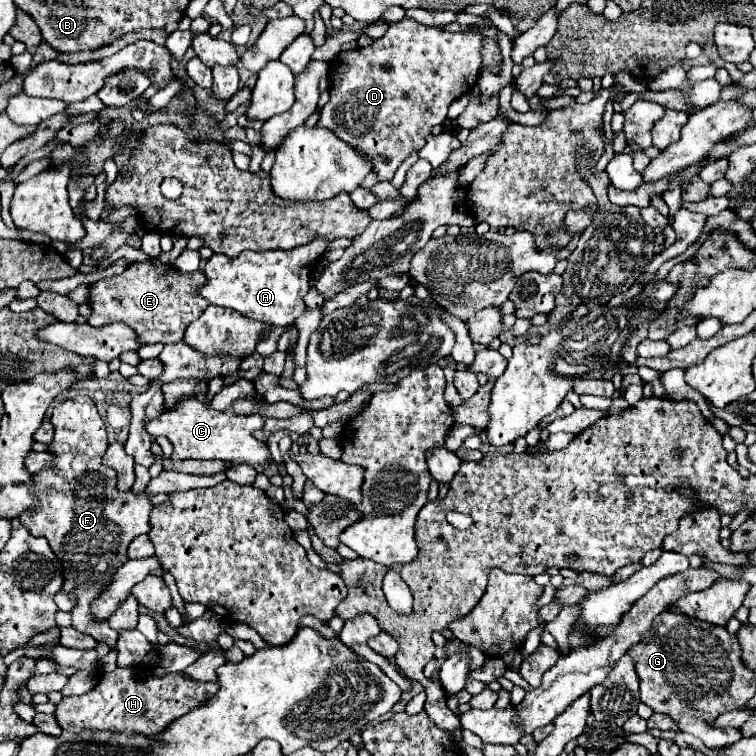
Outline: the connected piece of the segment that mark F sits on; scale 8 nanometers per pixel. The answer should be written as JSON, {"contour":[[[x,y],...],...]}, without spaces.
{"contour":[[[79,396],[75,400],[65,400],[55,404],[53,416],[53,440],[49,444],[49,452],[55,456],[53,466],[41,470],[33,476],[33,492],[37,492],[37,506],[21,512],[21,524],[31,532],[31,536],[47,538],[51,550],[57,554],[63,564],[65,574],[65,592],[77,594],[77,604],[73,608],[73,628],[89,634],[97,642],[105,642],[109,648],[117,642],[117,632],[133,630],[137,626],[137,610],[139,604],[129,596],[119,610],[107,622],[93,622],[89,616],[89,604],[97,598],[109,584],[113,572],[127,562],[127,546],[129,542],[149,532],[149,512],[151,502],[149,494],[171,494],[185,492],[191,488],[205,488],[223,482],[225,472],[213,476],[193,476],[183,472],[161,472],[161,476],[153,478],[147,486],[147,494],[135,496],[129,492],[119,492],[115,488],[117,474],[115,470],[101,464],[101,456],[105,454],[109,442],[105,424],[97,412],[95,402],[89,396]]]}

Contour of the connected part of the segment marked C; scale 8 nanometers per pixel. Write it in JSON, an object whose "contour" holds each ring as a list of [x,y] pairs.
{"contour":[[[189,396],[177,402],[173,408],[167,408],[159,418],[145,424],[147,432],[153,438],[165,436],[173,444],[173,460],[229,460],[229,462],[245,462],[251,466],[267,466],[271,462],[271,452],[267,444],[253,438],[253,430],[263,426],[263,418],[259,414],[253,416],[237,416],[233,410],[217,412],[209,404],[199,402],[195,396]]]}

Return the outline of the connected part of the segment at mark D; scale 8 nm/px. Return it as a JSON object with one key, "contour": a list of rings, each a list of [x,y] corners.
{"contour":[[[405,16],[403,20],[399,22],[393,22],[389,24],[389,30],[383,38],[375,40],[371,46],[367,48],[355,48],[355,50],[349,50],[349,52],[341,52],[337,54],[331,62],[329,62],[329,102],[319,110],[319,122],[317,126],[321,128],[327,128],[331,132],[335,132],[341,140],[345,140],[349,146],[357,148],[357,152],[365,158],[371,160],[373,168],[371,172],[377,174],[377,180],[383,182],[383,180],[391,180],[395,170],[401,166],[401,162],[415,150],[421,150],[423,144],[425,144],[425,138],[431,134],[431,128],[437,126],[437,124],[443,124],[445,118],[447,118],[447,108],[453,100],[461,98],[463,94],[469,94],[473,90],[473,86],[477,84],[477,78],[479,78],[479,72],[481,72],[481,42],[483,42],[483,36],[479,32],[459,32],[459,34],[453,34],[453,32],[447,32],[447,30],[441,30],[441,28],[431,28],[431,26],[423,26],[415,20],[411,20],[409,16]]]}

